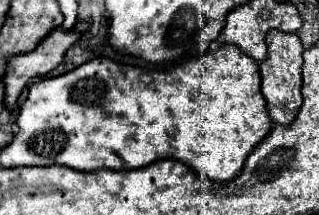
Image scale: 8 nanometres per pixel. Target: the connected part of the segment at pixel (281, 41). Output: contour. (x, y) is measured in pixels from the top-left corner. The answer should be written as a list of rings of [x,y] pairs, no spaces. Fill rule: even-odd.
[[[279,30],[267,32],[267,60],[259,64],[261,70],[261,90],[267,100],[269,116],[275,124],[291,124],[299,114],[303,96],[301,96],[301,66],[303,66],[303,46],[297,34],[283,34]]]

